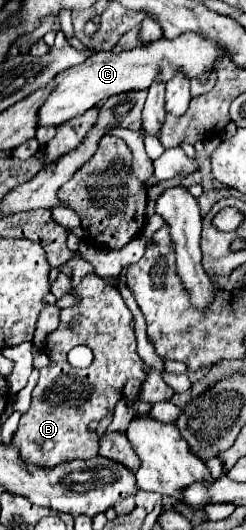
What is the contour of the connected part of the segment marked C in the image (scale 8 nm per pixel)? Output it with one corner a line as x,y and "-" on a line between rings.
184,33
178,39
158,39
148,45
140,45
122,53
94,53
88,61
70,67
56,75
56,89
48,95
46,103
42,105
38,113
40,125
60,125
62,121
70,121
82,113
86,113
90,107
98,107
100,101
128,93
128,91
144,91
154,81
156,75
162,83
168,83
174,73
182,73
186,79
198,79
200,83
206,83
210,71
218,63
218,59
230,57
228,51
222,51
218,43
198,35
198,33

